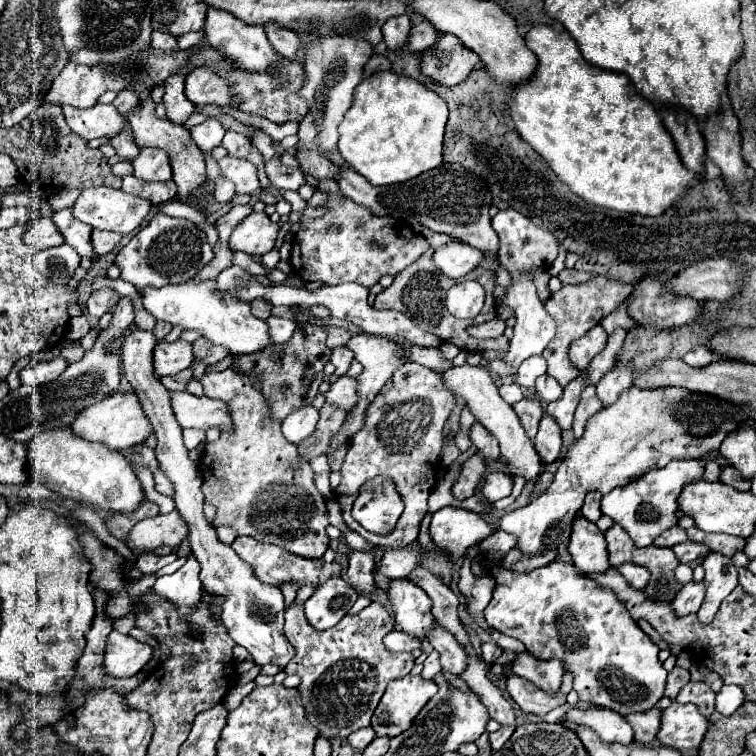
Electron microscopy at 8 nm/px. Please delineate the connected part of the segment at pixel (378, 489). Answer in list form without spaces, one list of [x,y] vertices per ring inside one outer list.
[[[377,476],[361,486],[351,516],[373,534],[389,534],[403,512],[403,500],[387,476]]]

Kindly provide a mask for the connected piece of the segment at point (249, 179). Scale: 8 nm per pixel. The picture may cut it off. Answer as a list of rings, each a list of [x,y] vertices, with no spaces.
[[[225,156],[223,160],[219,160],[219,168],[221,168],[223,176],[235,184],[237,194],[257,195],[265,204],[277,203],[278,200],[275,196],[268,196],[261,190],[261,184],[257,178],[257,168],[249,160]]]

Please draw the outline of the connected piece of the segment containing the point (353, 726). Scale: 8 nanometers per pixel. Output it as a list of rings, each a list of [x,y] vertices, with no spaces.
[[[371,602],[367,608],[363,608],[359,614],[341,618],[333,628],[327,632],[317,632],[307,624],[307,618],[303,614],[303,604],[291,604],[285,610],[285,636],[295,648],[293,660],[285,666],[285,674],[297,674],[301,678],[299,692],[303,696],[303,706],[307,710],[307,718],[313,726],[319,728],[319,734],[325,738],[347,738],[351,732],[369,726],[371,714],[377,708],[385,686],[395,680],[403,678],[411,672],[415,658],[409,652],[389,652],[383,646],[385,634],[395,630],[393,616],[379,604]]]

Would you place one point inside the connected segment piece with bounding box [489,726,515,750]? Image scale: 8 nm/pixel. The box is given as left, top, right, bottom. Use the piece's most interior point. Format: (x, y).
(498, 738)

